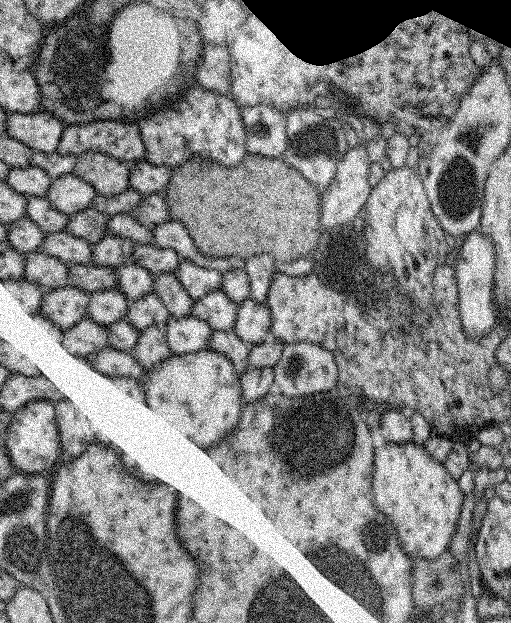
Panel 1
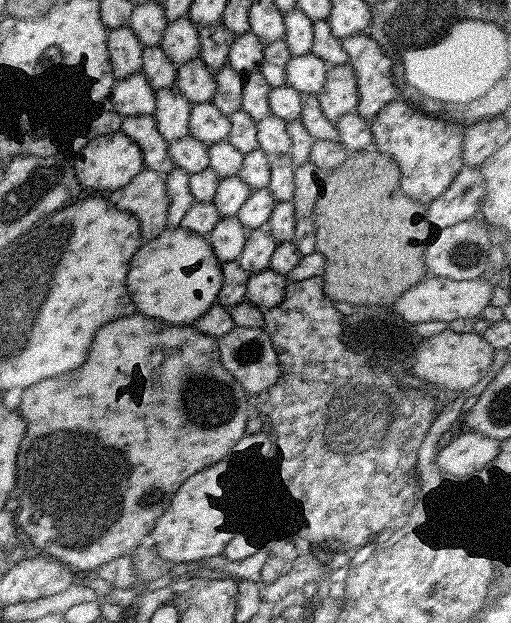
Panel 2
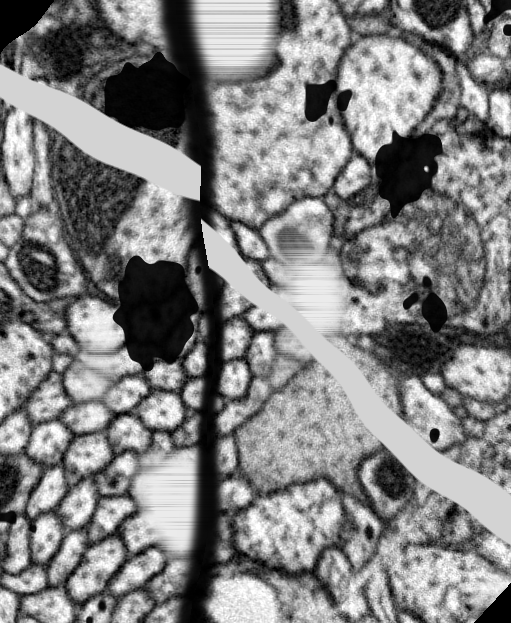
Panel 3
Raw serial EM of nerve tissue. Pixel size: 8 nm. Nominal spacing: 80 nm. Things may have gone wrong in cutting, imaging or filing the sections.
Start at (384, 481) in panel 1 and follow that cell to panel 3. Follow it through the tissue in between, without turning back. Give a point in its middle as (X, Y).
(388, 87)

